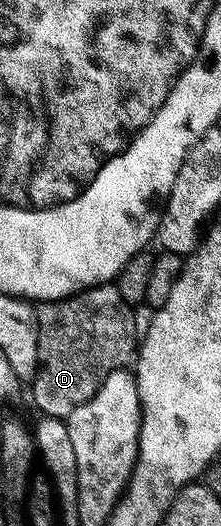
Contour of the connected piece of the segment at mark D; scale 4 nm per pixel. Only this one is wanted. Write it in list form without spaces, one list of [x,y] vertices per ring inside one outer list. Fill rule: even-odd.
[[[110,283],[108,285],[97,285],[95,288],[85,289],[83,292],[77,293],[75,296],[62,298],[61,300],[51,300],[53,301],[41,305],[38,304],[36,306],[37,326],[39,327],[39,359],[37,360],[36,375],[32,379],[31,388],[33,388],[33,399],[42,416],[66,420],[74,413],[77,407],[82,406],[85,402],[89,402],[94,397],[95,392],[98,391],[99,387],[106,381],[107,376],[111,375],[112,371],[126,368],[132,362],[132,359],[136,354],[139,340],[135,333],[134,308],[126,303],[122,295],[119,294],[116,284]]]

